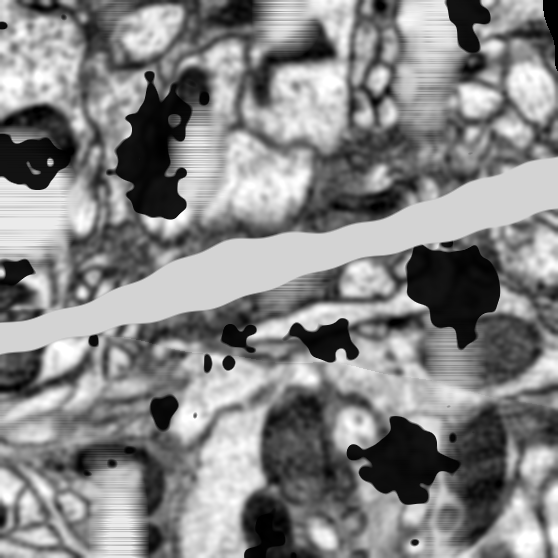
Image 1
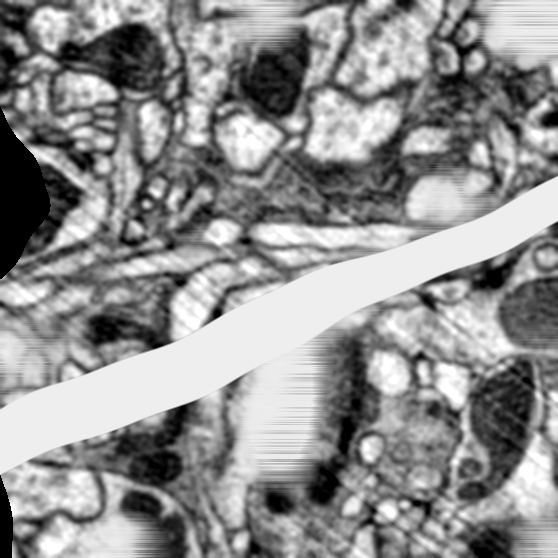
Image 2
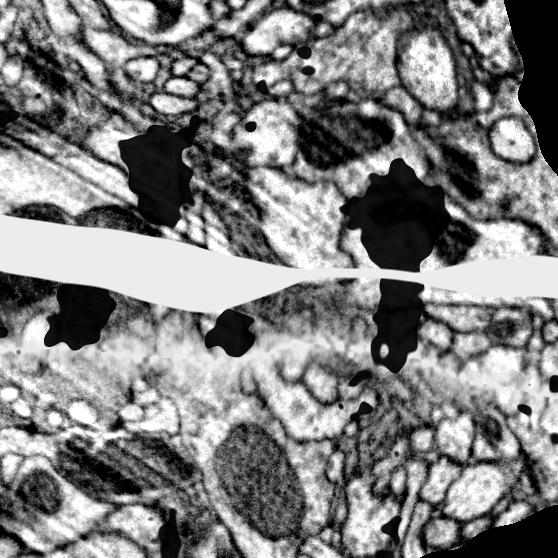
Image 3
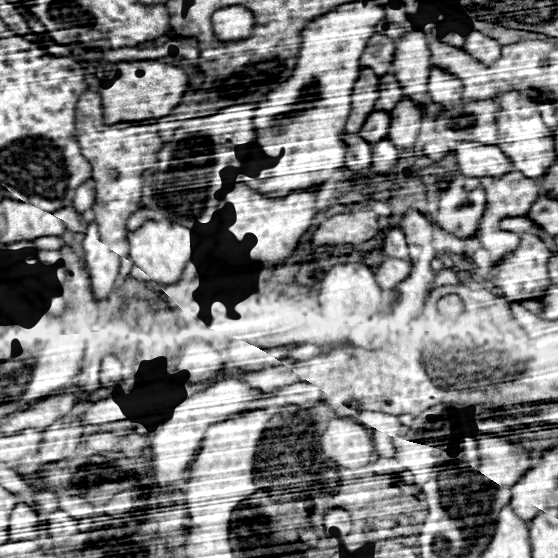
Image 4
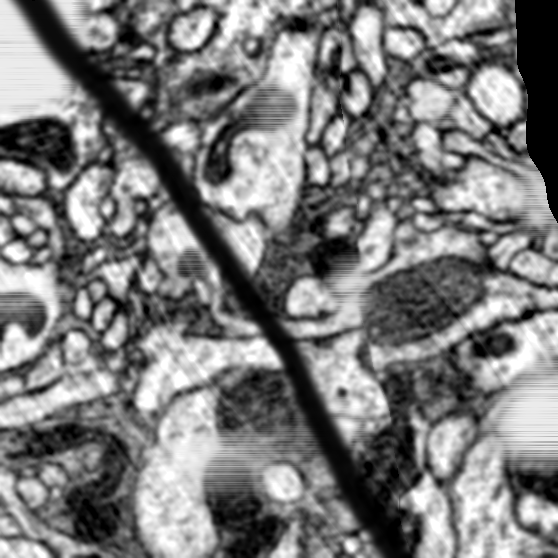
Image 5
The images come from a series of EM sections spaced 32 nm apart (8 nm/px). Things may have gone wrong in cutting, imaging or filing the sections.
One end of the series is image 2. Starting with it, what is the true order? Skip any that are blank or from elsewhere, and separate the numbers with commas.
2, 4, 1, 3, 5

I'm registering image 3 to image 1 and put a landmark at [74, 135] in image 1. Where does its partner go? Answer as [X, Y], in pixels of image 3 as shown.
[335, 2]

